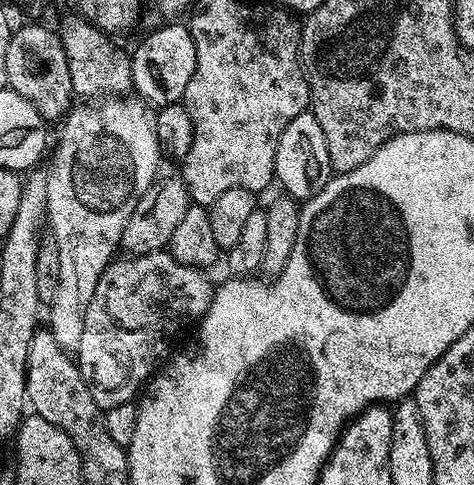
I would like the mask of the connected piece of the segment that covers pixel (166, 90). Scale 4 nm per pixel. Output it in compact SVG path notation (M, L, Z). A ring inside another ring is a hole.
M164 22L161 28L156 28L133 52L132 88L135 95L149 106L157 109L168 104L178 104L183 101L186 86L190 86L190 77L194 75L194 38L187 26L180 22Z

